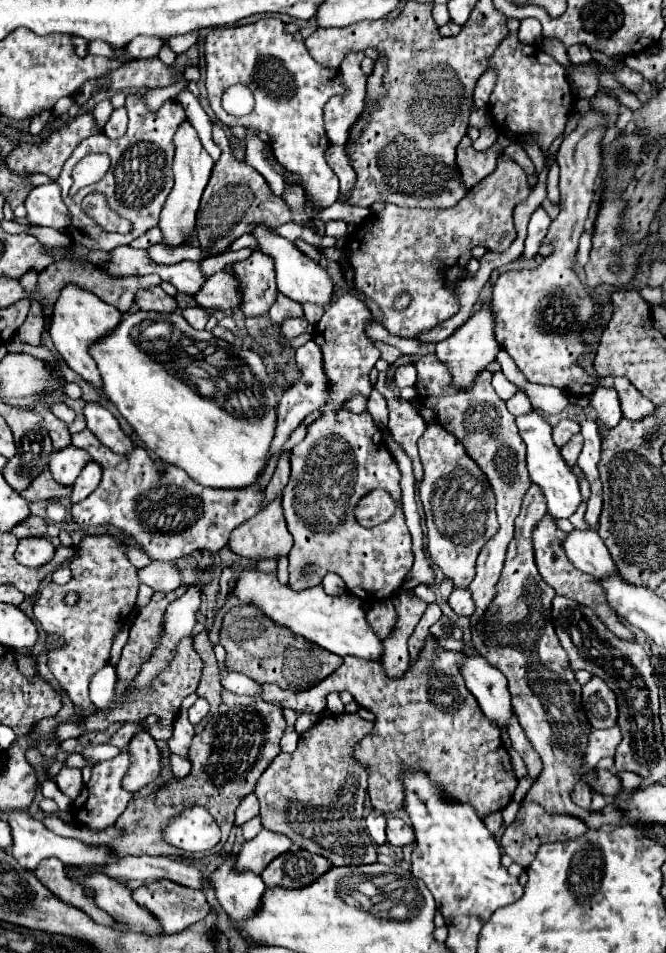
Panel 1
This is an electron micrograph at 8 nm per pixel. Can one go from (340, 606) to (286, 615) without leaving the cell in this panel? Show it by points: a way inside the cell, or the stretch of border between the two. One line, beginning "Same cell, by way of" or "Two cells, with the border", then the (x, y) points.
Same cell, by way of (326, 624)

